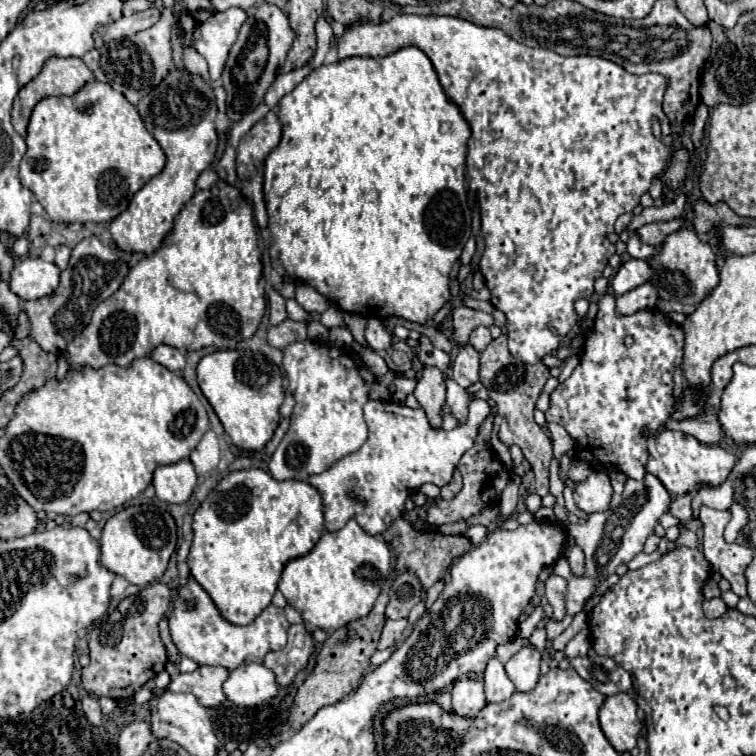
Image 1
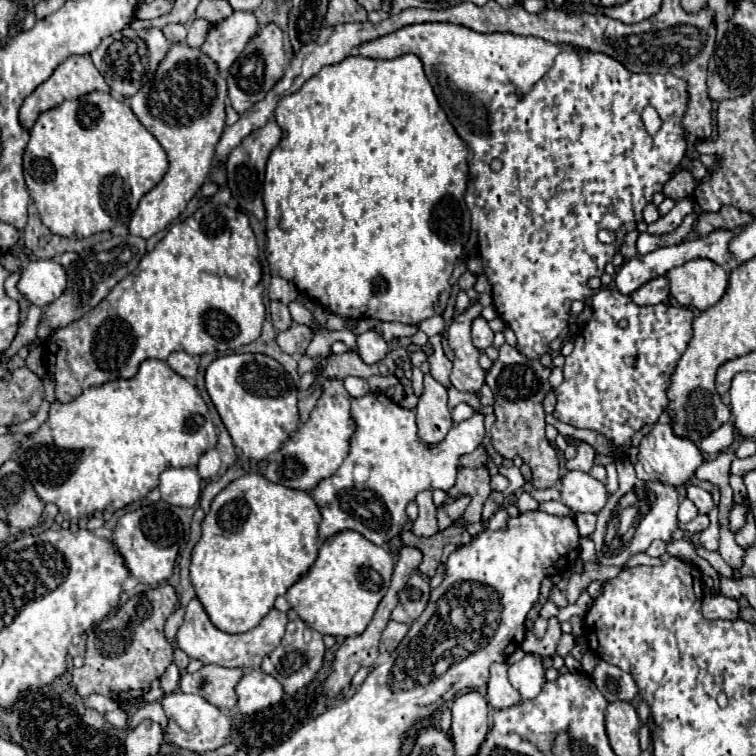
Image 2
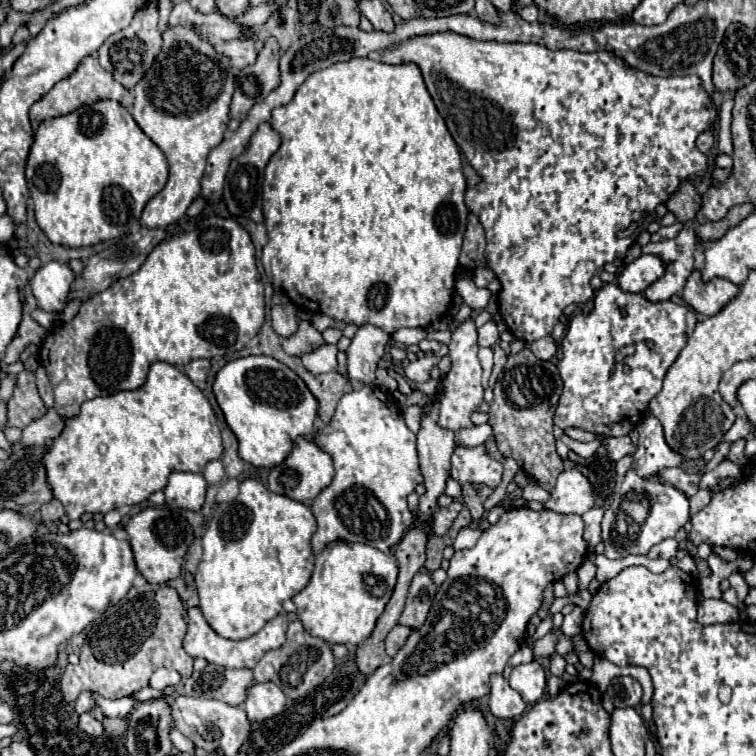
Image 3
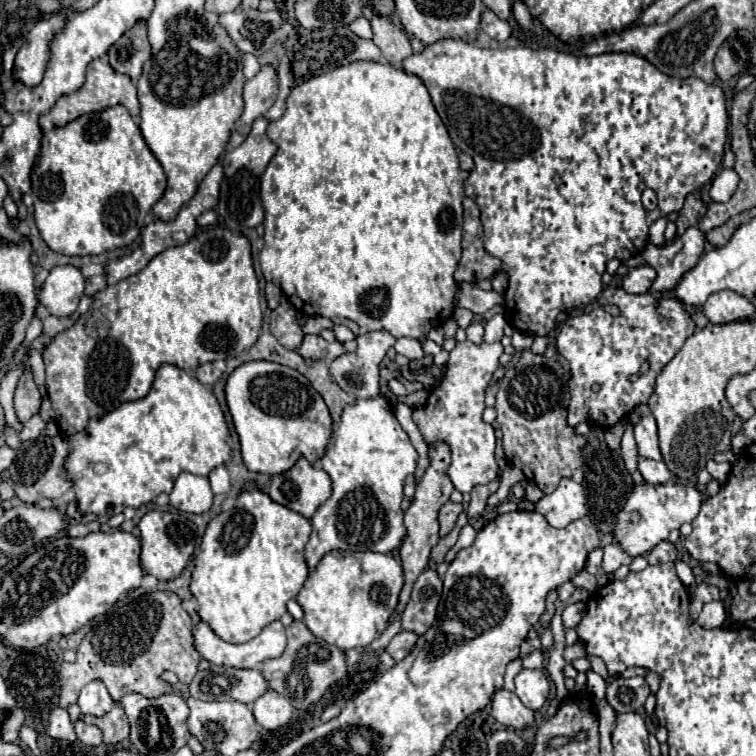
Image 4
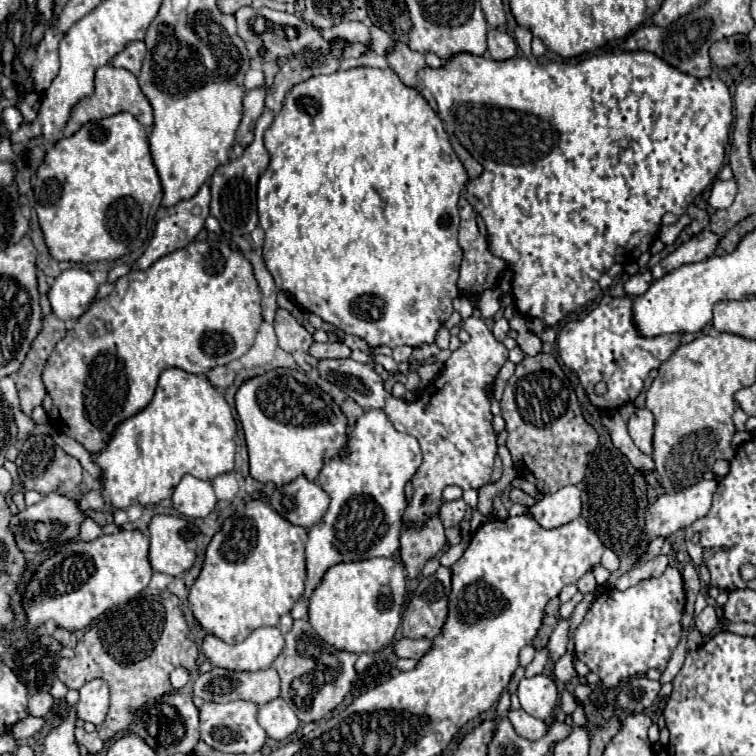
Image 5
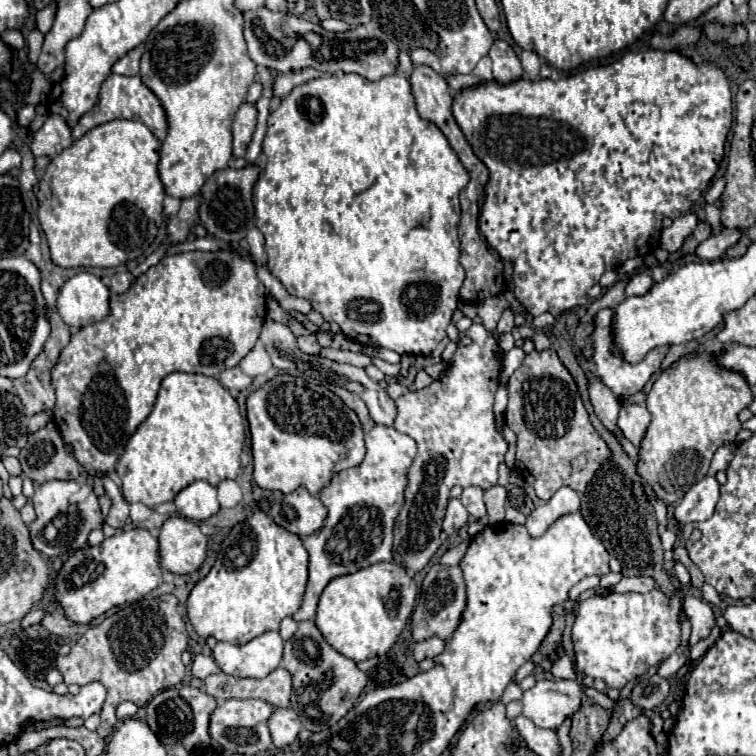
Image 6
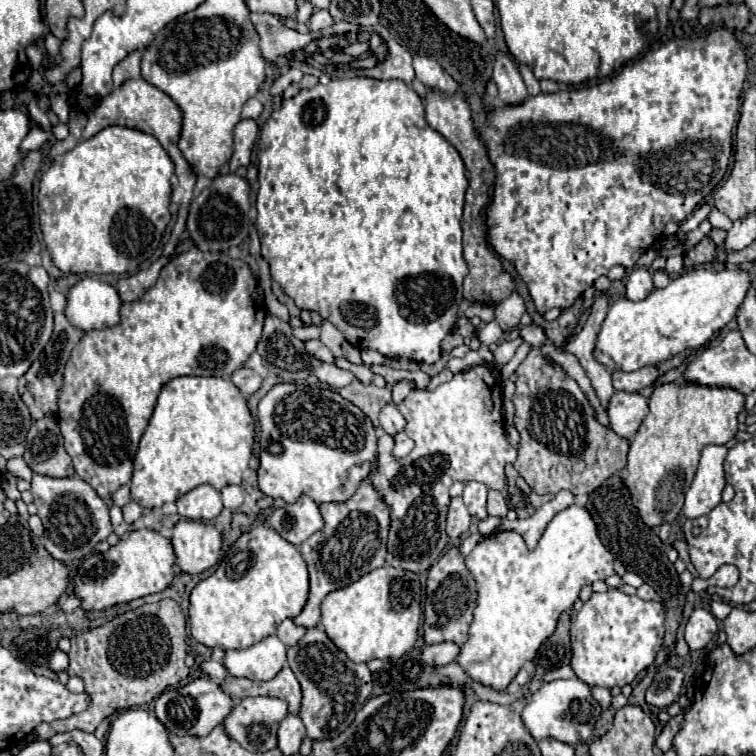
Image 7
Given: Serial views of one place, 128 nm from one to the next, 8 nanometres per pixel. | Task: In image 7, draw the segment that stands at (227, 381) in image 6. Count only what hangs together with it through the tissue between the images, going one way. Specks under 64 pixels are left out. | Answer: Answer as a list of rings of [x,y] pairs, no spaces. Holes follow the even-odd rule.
[[[238,368],[238,370],[230,376],[230,382],[232,382],[244,396],[250,396],[250,394],[254,394],[254,392],[260,388],[262,378],[260,378],[256,372],[252,372],[250,368]]]

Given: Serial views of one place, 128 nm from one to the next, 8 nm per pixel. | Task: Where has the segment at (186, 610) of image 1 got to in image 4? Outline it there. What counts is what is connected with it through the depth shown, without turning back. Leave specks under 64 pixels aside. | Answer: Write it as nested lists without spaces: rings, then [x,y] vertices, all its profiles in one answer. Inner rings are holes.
[[[280,620],[268,624],[256,638],[252,638],[250,642],[244,642],[244,644],[230,644],[230,642],[224,642],[222,638],[218,638],[214,634],[214,630],[204,624],[204,622],[198,622],[196,624],[196,632],[194,632],[194,648],[200,652],[202,658],[206,658],[210,664],[220,664],[220,666],[232,666],[232,668],[260,668],[264,660],[268,658],[278,658],[282,656],[284,648],[286,648],[286,628],[282,626]]]

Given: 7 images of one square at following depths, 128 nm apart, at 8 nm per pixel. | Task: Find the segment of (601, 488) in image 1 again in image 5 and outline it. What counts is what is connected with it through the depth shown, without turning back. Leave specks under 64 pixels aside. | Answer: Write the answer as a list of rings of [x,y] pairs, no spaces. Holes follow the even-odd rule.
[[[564,486],[554,494],[544,494],[528,512],[540,526],[560,528],[580,516],[580,490],[576,486]]]

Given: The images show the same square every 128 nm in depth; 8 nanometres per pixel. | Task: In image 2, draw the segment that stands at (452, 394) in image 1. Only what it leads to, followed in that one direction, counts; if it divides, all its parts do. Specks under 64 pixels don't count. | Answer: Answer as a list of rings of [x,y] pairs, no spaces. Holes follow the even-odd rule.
[[[432,336],[432,354],[428,356],[428,364],[430,364],[430,374],[434,380],[438,380],[440,384],[444,384],[446,388],[450,388],[450,370],[452,370],[452,362],[444,356],[442,352],[442,344],[440,344],[442,336]]]

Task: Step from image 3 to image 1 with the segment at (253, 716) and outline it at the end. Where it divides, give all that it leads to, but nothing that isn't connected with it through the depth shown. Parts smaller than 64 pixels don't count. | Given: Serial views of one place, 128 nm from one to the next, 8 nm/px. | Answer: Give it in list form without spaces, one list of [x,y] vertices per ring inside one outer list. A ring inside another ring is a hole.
[[[242,664],[228,674],[224,694],[238,706],[258,706],[276,696],[278,684],[274,672],[262,664]]]

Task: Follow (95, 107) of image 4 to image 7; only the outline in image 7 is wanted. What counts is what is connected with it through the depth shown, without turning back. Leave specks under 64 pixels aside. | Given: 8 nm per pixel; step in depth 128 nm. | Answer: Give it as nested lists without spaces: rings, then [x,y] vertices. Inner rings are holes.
[[[144,78],[138,80],[126,80],[120,88],[114,88],[90,114],[88,114],[88,124],[82,132],[82,140],[92,138],[96,132],[100,132],[106,126],[126,126],[126,128],[136,128],[142,130],[146,134],[152,134],[158,138],[158,142],[166,148],[168,156],[172,158],[174,166],[176,166],[176,188],[172,192],[172,200],[180,204],[180,208],[188,208],[188,202],[192,200],[192,190],[196,186],[198,176],[192,172],[190,164],[182,158],[180,150],[178,150],[178,136],[180,136],[180,128],[182,128],[182,114],[178,110],[178,106],[164,94],[160,92],[156,86],[148,84]]]

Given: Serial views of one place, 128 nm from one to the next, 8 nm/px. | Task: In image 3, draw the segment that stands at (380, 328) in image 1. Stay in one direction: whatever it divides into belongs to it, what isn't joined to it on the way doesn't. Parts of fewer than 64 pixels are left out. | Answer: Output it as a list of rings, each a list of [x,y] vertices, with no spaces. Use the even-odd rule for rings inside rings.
[[[364,324],[358,328],[356,336],[352,338],[350,348],[346,350],[350,380],[360,380],[370,386],[374,384],[374,372],[380,358],[384,356],[388,338],[390,334],[370,324]]]

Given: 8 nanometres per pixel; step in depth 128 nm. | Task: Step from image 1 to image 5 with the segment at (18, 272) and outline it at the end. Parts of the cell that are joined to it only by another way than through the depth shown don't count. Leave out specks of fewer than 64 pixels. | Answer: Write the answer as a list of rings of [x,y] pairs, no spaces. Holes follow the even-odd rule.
[[[70,268],[54,280],[48,292],[48,300],[52,304],[52,312],[60,320],[74,322],[88,310],[96,292],[98,284],[90,272],[82,268]]]

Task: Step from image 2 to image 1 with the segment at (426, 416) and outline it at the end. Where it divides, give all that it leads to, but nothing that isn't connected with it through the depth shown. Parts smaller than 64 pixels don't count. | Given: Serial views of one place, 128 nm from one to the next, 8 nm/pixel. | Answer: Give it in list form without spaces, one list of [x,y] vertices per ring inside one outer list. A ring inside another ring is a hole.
[[[424,366],[420,372],[420,380],[414,388],[414,396],[418,404],[424,408],[430,424],[434,428],[440,428],[442,406],[444,406],[444,396],[446,396],[446,384],[444,384],[442,370],[434,366]]]

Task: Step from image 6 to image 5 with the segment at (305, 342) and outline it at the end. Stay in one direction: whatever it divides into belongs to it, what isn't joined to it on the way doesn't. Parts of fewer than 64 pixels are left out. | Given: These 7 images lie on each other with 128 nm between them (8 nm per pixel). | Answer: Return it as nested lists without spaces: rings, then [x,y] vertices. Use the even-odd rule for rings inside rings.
[[[278,308],[278,312],[276,312],[274,330],[276,330],[276,336],[278,336],[278,346],[282,346],[282,350],[286,350],[286,352],[308,350],[310,344],[314,342],[312,334],[308,334],[294,320],[294,316],[288,310],[284,310],[284,308]]]

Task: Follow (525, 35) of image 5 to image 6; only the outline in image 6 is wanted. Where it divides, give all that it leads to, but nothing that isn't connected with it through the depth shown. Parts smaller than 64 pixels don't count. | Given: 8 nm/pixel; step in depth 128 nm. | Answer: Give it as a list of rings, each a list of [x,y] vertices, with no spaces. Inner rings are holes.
[[[522,50],[520,52],[520,62],[522,62],[522,70],[530,80],[538,78],[538,70],[540,70],[540,58],[536,56],[536,52],[532,50]]]

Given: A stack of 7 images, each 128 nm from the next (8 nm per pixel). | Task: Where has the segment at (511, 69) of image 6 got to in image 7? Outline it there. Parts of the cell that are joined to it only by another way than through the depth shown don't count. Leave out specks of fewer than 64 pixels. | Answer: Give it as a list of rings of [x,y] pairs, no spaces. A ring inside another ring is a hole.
[[[496,52],[492,80],[496,82],[498,96],[504,104],[518,104],[524,98],[528,98],[528,92],[526,92],[526,86],[518,72],[516,62],[504,52]]]

